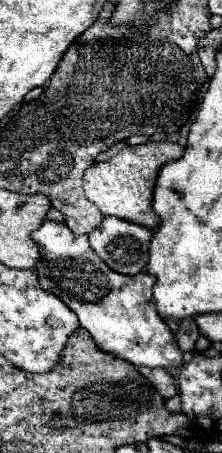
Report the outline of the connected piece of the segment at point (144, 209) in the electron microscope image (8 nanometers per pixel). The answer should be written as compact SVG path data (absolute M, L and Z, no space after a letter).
M172 141L128 145L104 163L92 163L84 173L84 193L102 211L102 215L120 217L124 221L156 229L158 217L152 213L152 191L160 167L172 159L182 157L184 149Z

